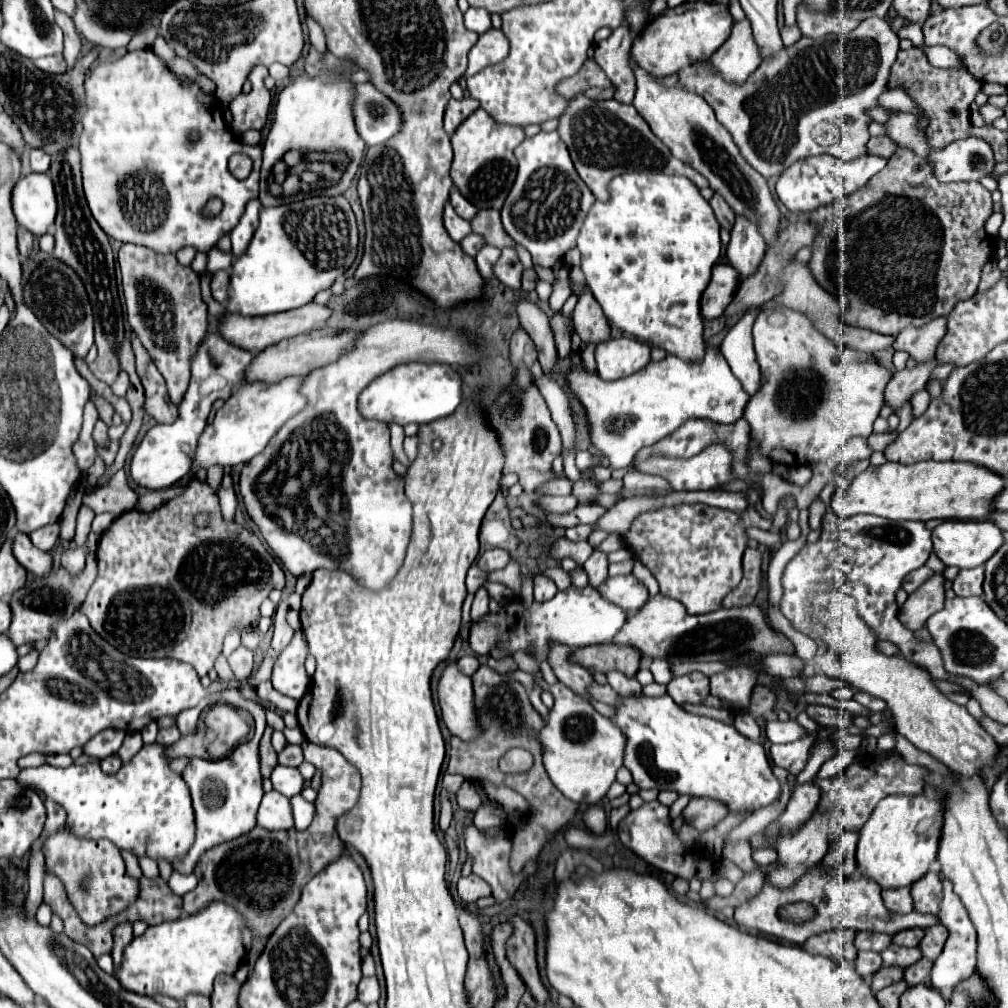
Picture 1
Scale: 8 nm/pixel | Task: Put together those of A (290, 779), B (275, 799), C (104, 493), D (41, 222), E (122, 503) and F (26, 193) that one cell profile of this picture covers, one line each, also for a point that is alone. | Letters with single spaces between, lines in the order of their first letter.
A
B
C E
D F

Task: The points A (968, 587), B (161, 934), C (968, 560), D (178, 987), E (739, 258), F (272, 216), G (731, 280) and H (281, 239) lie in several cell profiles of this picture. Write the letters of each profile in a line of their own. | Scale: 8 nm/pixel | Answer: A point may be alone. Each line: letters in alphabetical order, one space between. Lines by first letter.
A
B D
C
E
F H
G

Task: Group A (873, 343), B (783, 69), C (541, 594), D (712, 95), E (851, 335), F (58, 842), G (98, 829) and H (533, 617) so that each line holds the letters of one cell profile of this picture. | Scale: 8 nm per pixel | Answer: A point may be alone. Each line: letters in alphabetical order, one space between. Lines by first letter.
A E
B D
C
F
G
H

